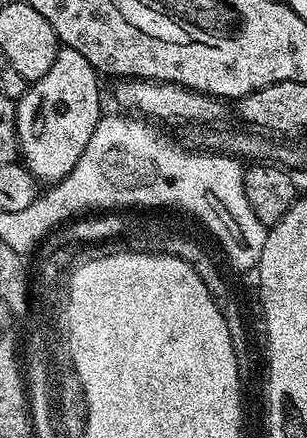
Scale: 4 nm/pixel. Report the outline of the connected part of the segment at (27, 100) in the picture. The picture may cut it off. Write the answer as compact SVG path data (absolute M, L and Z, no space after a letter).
M61 45L51 69L32 80L24 97L16 100L19 155L42 184L52 185L67 177L75 169L75 161L79 161L83 149L87 149L87 141L91 141L91 133L95 133L95 125L103 114L100 81L99 72L83 53Z

